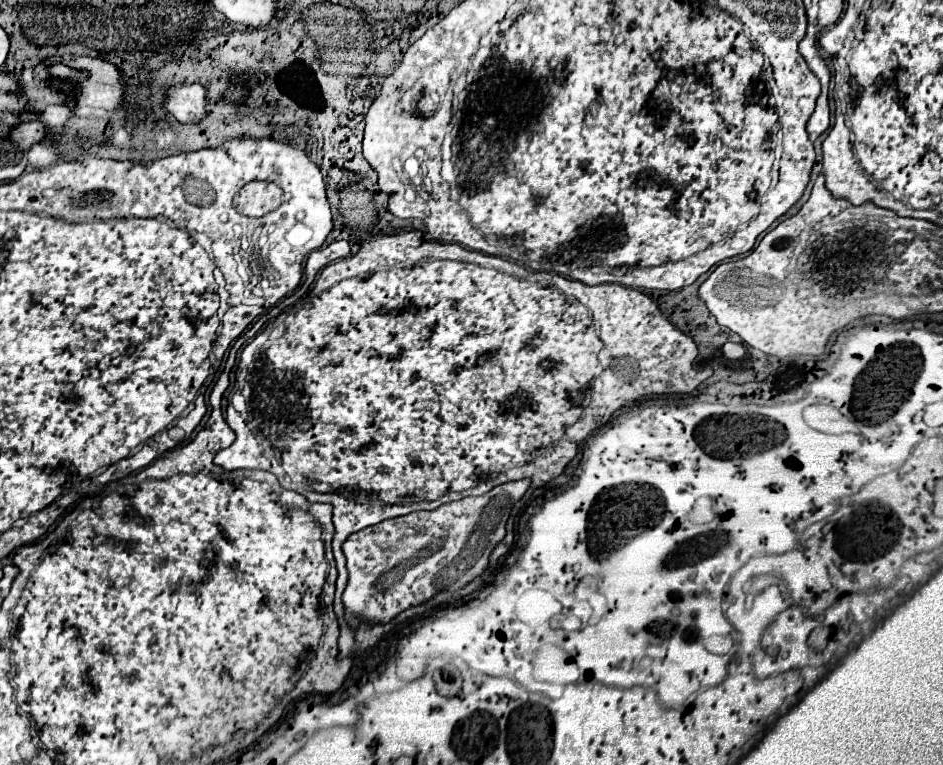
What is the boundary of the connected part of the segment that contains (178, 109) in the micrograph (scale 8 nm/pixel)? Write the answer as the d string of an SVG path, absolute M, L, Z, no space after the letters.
M201 84L165 86L163 106L179 122L197 122L205 116L205 90Z

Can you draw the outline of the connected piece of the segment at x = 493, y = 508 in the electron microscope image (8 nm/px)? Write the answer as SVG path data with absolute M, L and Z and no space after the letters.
M529 478L505 482L487 494L449 502L431 512L411 512L351 534L343 552L349 580L343 592L351 628L361 620L389 622L409 606L429 600L441 590L455 592L487 568L489 554L505 536L505 522L513 502L529 488Z

